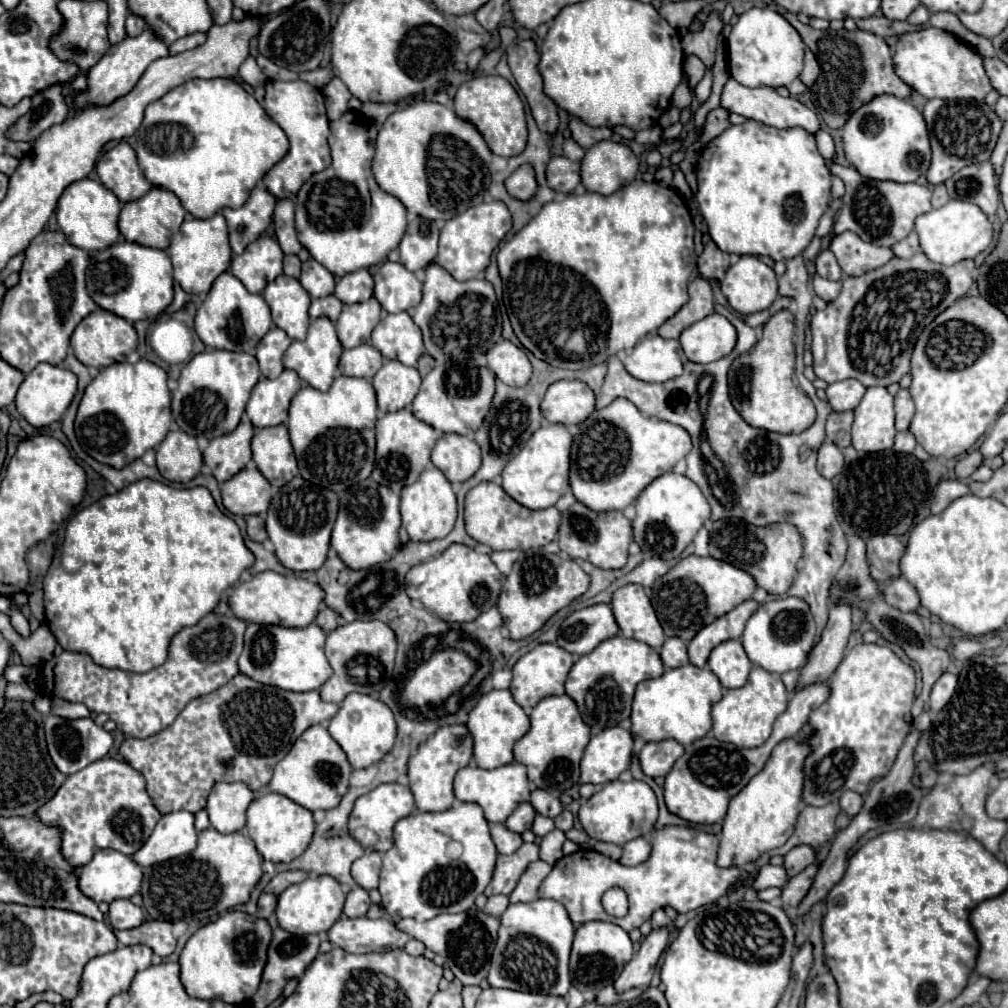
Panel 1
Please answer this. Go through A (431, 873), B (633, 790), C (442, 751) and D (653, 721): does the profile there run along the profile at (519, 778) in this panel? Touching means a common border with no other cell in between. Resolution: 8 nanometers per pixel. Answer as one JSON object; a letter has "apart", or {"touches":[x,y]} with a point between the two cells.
{"A":{"touches":[479,807]},"B":"apart","C":{"touches":[453,781]},"D":"apart"}

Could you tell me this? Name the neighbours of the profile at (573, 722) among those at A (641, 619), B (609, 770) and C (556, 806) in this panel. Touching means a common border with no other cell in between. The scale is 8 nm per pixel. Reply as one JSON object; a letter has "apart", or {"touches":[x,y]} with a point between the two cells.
{"A":"apart","B":{"touches":[581,758]},"C":{"touches":[546,790]}}

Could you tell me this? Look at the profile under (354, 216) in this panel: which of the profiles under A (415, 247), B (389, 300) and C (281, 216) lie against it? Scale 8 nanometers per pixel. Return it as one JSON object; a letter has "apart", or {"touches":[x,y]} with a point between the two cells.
{"A":{"touches":[403,234]},"B":{"touches":[379,263]},"C":{"touches":[294,224]}}

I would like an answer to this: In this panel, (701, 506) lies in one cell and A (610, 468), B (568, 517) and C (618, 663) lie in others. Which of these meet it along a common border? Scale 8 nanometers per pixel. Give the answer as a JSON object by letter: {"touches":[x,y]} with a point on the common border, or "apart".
{"A":{"touches":[649,484]},"B":{"touches":[631,530]},"C":"apart"}

